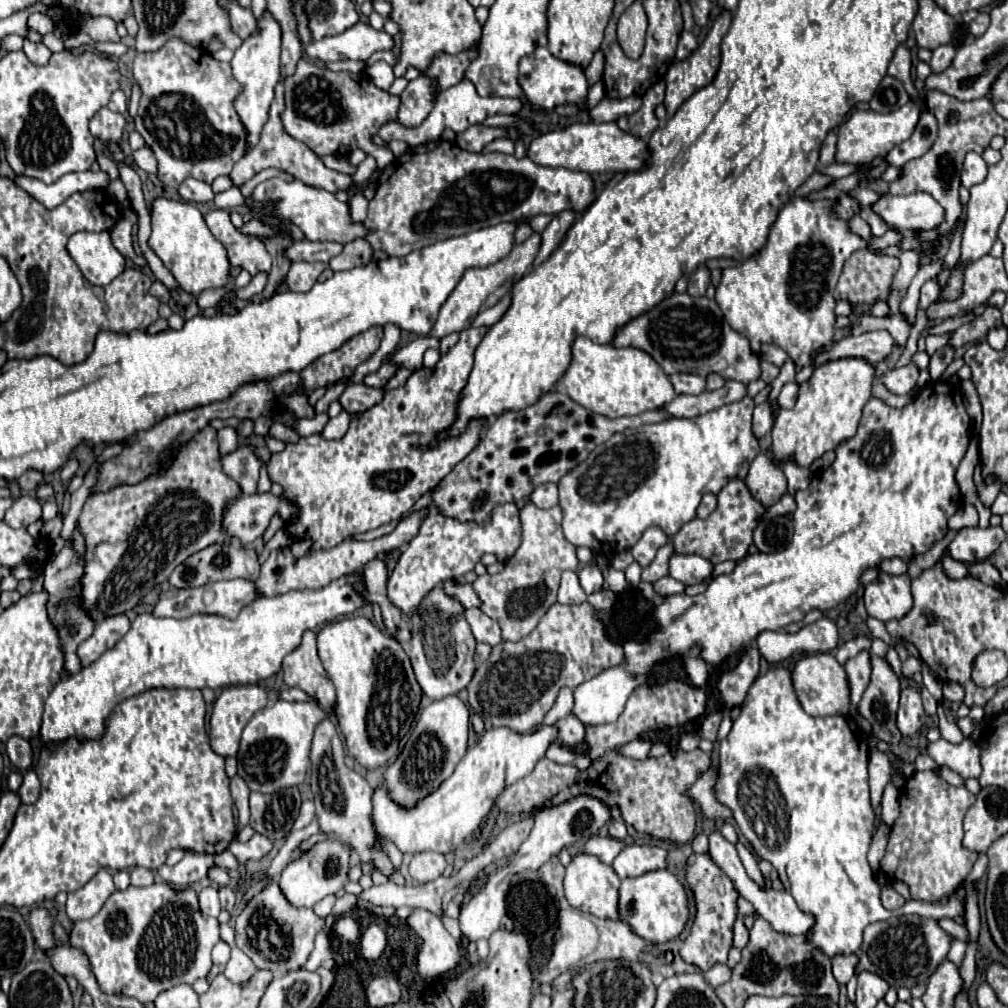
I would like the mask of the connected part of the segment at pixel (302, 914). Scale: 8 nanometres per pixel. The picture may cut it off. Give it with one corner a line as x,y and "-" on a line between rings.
270,880
268,886
246,904
246,908
234,922
236,946
244,954
248,954
258,968
270,970
274,974
284,974
302,968
310,952
314,950
316,934
322,930
324,930
324,918
316,916
312,908
292,906
282,894
276,880

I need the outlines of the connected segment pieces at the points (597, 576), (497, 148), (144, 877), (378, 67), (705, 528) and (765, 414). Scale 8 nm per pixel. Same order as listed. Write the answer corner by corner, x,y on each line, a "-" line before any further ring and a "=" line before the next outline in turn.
588,564
588,566
580,568
578,576
580,576
580,584
582,584
586,594
592,594
592,592
600,590
602,584
604,584
604,578
602,578
604,574
602,574
602,570
596,564
=
507,138
496,139
488,144
481,153
488,152
502,152
508,155
513,155
515,151
515,145
512,140
=
134,866
130,870
130,880
134,886
148,886
154,882
154,872
148,868
142,868
142,866
=
376,62
374,66
366,68
366,74
374,82
374,86
378,86
380,90
388,90
392,86
392,82
394,82
392,66
388,66
386,62
=
732,478
720,490
716,510
704,520
694,518
688,524
684,524
680,528
680,532
672,538
672,544
678,554
698,554
698,556
710,560
712,564
718,564
724,560
740,560
748,554
748,548
752,544
752,532
758,526
758,522
762,520
764,512
766,512
766,506
760,504
750,494
746,484
740,478
=
768,402
760,404
754,408
754,416
752,416
752,432
756,438
762,438
764,434
770,432
774,420
772,420
772,410
768,406

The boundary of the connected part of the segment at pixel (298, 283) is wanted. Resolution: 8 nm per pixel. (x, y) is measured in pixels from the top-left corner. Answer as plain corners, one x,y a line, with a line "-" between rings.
292,262
290,272
286,276
286,286
292,292
308,292
322,270
326,268
326,262

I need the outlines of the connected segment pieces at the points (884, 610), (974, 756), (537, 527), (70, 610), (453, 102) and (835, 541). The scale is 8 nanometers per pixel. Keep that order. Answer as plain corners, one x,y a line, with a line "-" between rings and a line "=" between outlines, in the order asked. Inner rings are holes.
884,574
872,582
874,586
866,586
864,590
864,604
870,616
886,622
892,618
902,618
912,608
912,596
910,596
910,576
900,574
=
940,738
938,742
928,744
928,754
938,766
948,766
962,778
978,778
982,772
980,748
972,738
964,738
958,744
=
526,502
520,508
520,520
522,520
522,546
506,562
506,568
496,576
484,574
472,582
474,592
482,600
482,612
500,624
502,638
510,642
518,642
536,628
540,618
556,602
560,574
564,570
578,568
576,546
568,544
562,532
560,506
542,510
536,508
532,502
=
68,542
46,566
44,566
44,582
42,590
48,592
48,618
54,624
58,638
60,638
60,648
64,654
64,670
68,674
76,674
82,670
80,658
76,656
76,648
80,642
92,636
96,622
88,616
84,610
84,598
82,598
82,574
84,574
84,564
82,558
74,552
72,542
=
462,80
460,84
450,86
444,92
440,92
436,98
436,104
434,104
432,112
428,114
428,118
420,126
408,128
408,126
402,126
400,122
392,120
392,122
384,124
378,130
378,136
384,138
386,142
390,142
390,140
402,140
408,146
420,146
420,144
426,144
430,140
438,140
440,134
442,134
442,130
446,126
452,128
454,132
464,132
468,126
482,124
488,116
494,116
494,114
516,114
516,112
520,112
520,108
522,108
522,100
520,98
498,98
498,96
482,98
482,96
478,96
478,92
476,92
476,88
474,88
474,84
470,80
=
930,382
928,386
924,386
916,398
906,404
902,410
900,408
890,408
888,404
884,404
882,400
878,398
872,398
866,406
864,406
864,412
862,412
862,418
860,418
860,424
858,424
858,432
838,444
838,448
834,450
836,452
836,460
832,462
832,466
828,470
824,470
822,474
814,476
812,478
812,484
806,488
806,490
798,490
796,492
796,512
794,512
794,540
790,542
790,546
782,552
774,552
774,554
764,554
764,552
756,552
756,554
750,554
746,556
744,560
740,560
736,564
736,568
730,572
730,574
722,574
722,576
716,576
712,580
712,584
708,584
706,592
698,594
698,596
686,596
686,594
676,594
676,596
668,596
660,606
654,608
654,616
656,616
656,622
660,624
660,628
656,630
656,634
652,636
652,640
648,642
627,641
623,644
624,654
626,654
626,664
622,666
616,666
616,668
608,668
604,670
600,676
592,678
590,682
584,682
580,684
576,690
574,690
574,714
576,718
582,722
582,724
606,724
606,722
616,722
618,716
622,714
624,710
624,704
630,696
630,692
640,686
648,672
652,670
652,666
662,660
662,658
668,658
672,654
686,654
694,644
702,648
702,658
708,662
708,664
720,664
728,654
740,650
740,648
746,648
752,644
752,640
764,632
764,630
782,630
784,626
792,624
792,622
798,622
804,618
806,612
814,610
814,608
820,608
820,610
830,610
830,608
836,608
840,602
844,602
850,594
854,594
858,590
858,584
860,584
860,576
864,570
868,568
874,568
878,566
882,560
886,558
902,558
902,560
912,560
916,554
924,554
928,548
932,548
936,542
940,542
944,536
946,536
946,522
948,518
962,506
962,498
960,498
960,490
958,490
958,484
954,480
954,474
956,474
956,468
958,464
962,462
966,450
968,450
968,444
970,444
970,416
966,414
966,408
964,408
964,402
962,402
962,394
958,388
952,388
950,384
946,382

